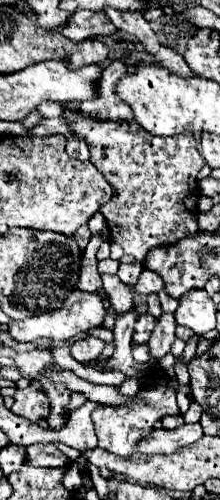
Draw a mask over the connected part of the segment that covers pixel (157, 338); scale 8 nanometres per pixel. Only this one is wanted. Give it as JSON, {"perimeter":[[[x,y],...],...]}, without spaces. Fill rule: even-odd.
{"perimeter":[[[163,313],[157,319],[157,325],[155,325],[155,329],[153,329],[153,333],[151,333],[149,341],[147,341],[155,359],[169,353],[171,343],[175,341],[175,327],[177,327],[177,321],[175,321],[173,313]]]}

